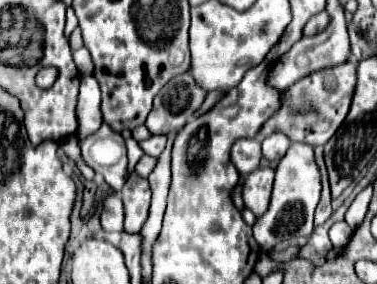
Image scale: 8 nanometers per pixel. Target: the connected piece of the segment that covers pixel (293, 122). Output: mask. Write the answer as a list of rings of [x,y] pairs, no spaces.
[[[352,63],[324,69],[300,79],[298,83],[294,83],[290,89],[282,93],[282,107],[264,123],[264,127],[260,129],[262,137],[280,131],[288,135],[290,141],[308,143],[312,147],[324,145],[342,125],[350,109],[354,85],[356,85],[356,67]]]

